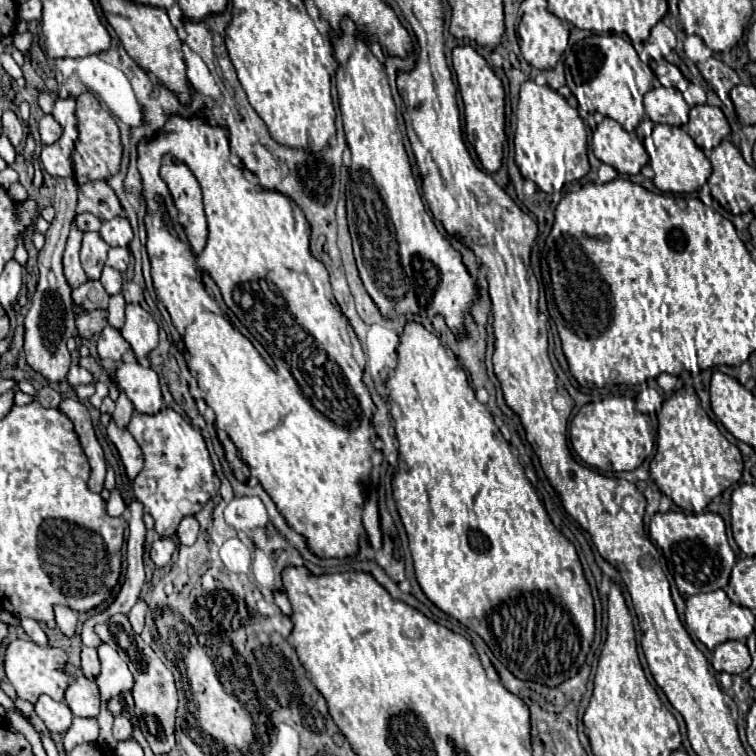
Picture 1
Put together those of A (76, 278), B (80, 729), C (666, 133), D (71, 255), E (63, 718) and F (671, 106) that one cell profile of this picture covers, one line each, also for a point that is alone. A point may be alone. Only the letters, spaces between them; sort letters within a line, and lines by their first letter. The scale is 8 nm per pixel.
A D
B
C
E
F

